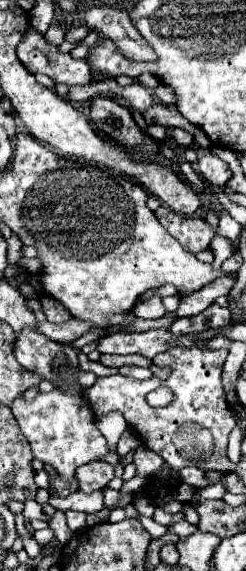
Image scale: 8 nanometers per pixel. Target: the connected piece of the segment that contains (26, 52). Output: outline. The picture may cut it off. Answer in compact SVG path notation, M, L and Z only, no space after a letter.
M31 24L17 46L17 56L31 74L47 74L53 82L63 82L67 86L91 82L91 68L85 58L75 60L71 54L63 54L59 46L47 42Z

